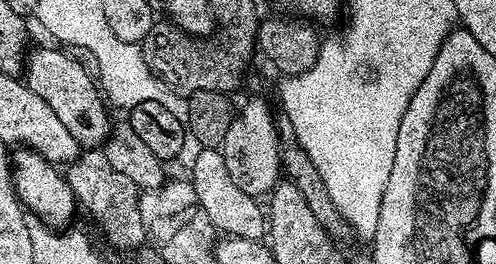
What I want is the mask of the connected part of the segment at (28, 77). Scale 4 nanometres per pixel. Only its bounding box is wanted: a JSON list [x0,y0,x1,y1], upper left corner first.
[22,47,114,149]

